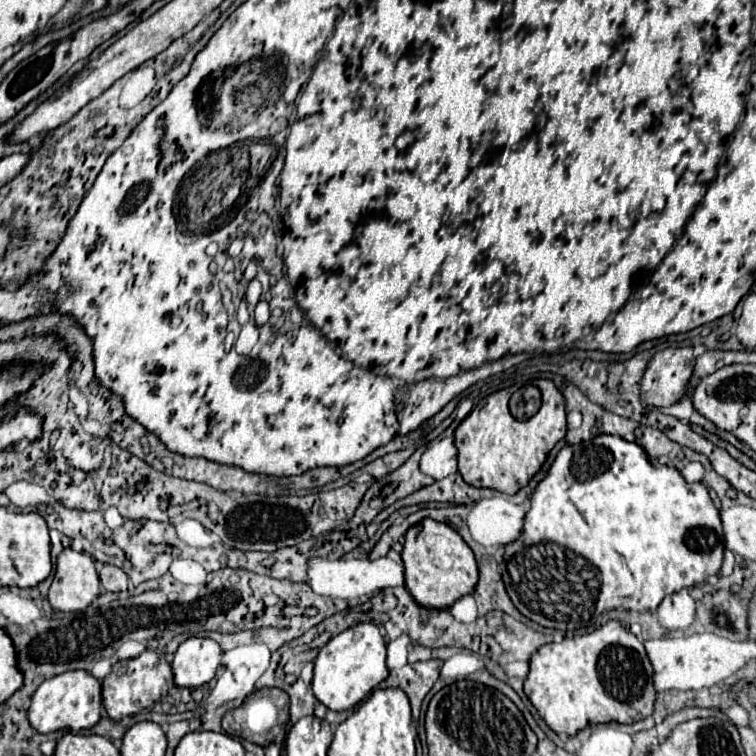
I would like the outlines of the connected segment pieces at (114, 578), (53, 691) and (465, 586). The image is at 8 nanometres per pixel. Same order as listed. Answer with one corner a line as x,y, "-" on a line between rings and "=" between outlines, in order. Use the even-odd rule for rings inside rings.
104,565
100,571
100,583
106,587
106,591
126,591
128,575
116,565
=
76,669
66,671
50,681
44,681
36,693
32,695
32,705
28,709
28,721
38,733
54,733
54,731
82,731
92,729
102,711
102,687
100,681
94,679
88,671
=
424,519
406,533
402,561
406,569
406,587
414,601
424,609
448,609
460,597
474,591
478,583
478,565
472,549
446,523

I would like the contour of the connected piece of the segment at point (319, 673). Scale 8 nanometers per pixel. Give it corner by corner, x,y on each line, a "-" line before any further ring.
358,623
330,639
316,657
312,689
320,703
332,711
346,711
360,703
380,681
388,677
386,643
374,623

